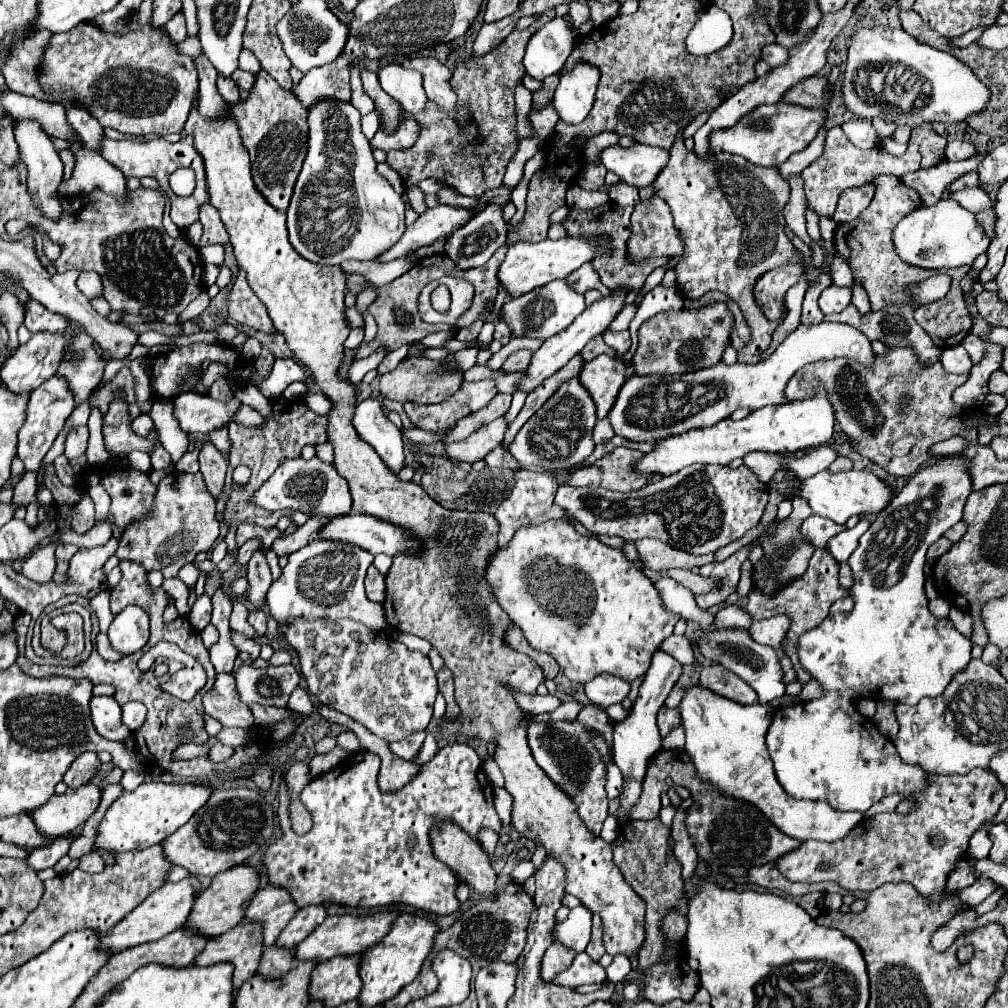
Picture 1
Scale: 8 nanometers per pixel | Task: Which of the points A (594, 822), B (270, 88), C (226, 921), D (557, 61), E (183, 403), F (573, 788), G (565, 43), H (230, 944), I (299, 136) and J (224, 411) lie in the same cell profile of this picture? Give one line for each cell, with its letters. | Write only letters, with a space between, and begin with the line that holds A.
A F
B I
C
D G
E J
H

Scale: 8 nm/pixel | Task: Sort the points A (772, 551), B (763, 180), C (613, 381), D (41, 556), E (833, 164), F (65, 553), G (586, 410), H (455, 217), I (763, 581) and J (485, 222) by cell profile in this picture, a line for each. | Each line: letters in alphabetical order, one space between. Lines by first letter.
A I
B
C
D
E
F
G
H
J

